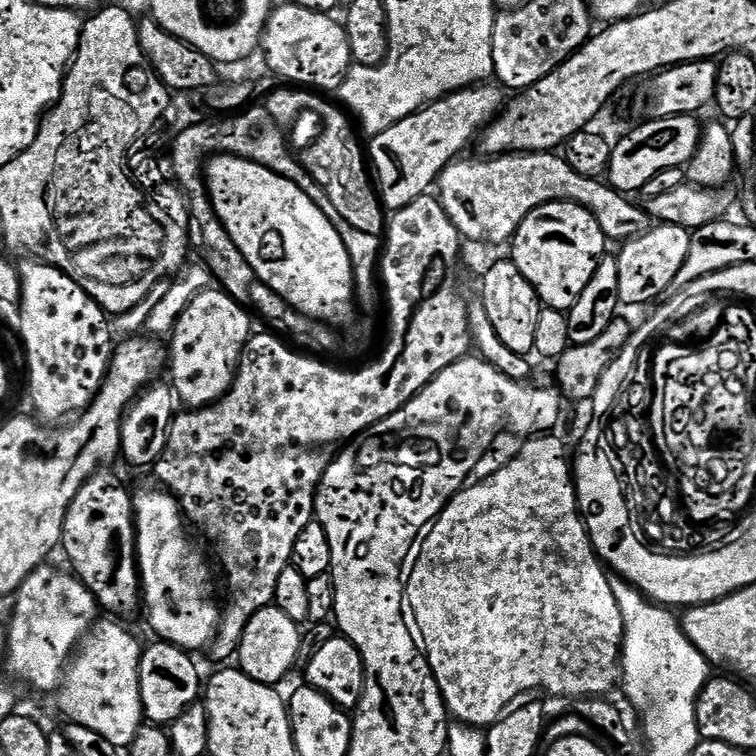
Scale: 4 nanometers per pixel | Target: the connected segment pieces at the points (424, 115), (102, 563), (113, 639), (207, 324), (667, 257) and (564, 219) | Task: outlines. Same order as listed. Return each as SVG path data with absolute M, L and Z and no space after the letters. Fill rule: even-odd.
M492 82L451 92L449 96L428 104L419 112L402 118L390 130L371 137L366 156L374 173L380 203L389 213L410 206L414 198L425 195L437 183L444 167L461 155L468 143L475 141L484 129L500 115L506 104L503 87Z
M101 470L91 476L74 494L74 502L66 510L62 552L68 555L71 571L77 580L81 580L90 590L101 609L104 608L116 618L128 616L142 604L140 586L140 565L136 559L136 517L132 510L133 493L124 489L124 484L112 473L112 470Z
M101 619L91 625L90 631L80 641L74 655L68 661L68 667L60 681L58 695L60 708L69 717L71 723L86 726L86 730L94 730L94 734L102 734L106 742L114 742L114 746L121 750L131 749L134 738L145 723L144 707L140 701L140 653L139 644L126 629L123 623L113 622L111 619Z
M205 290L197 293L177 318L170 335L170 372L172 368L171 387L179 403L181 400L192 410L207 408L228 393L240 356L254 334L248 310L223 290Z
M657 223L646 234L627 241L616 256L621 305L659 301L672 288L678 270L682 270L682 262L686 262L686 254L690 254L691 241L692 232L689 229L662 223Z
M555 200L526 214L510 241L510 259L532 283L543 307L567 313L578 302L582 290L586 290L590 278L594 278L594 270L606 255L604 244L602 226L598 226L590 210L571 200Z

